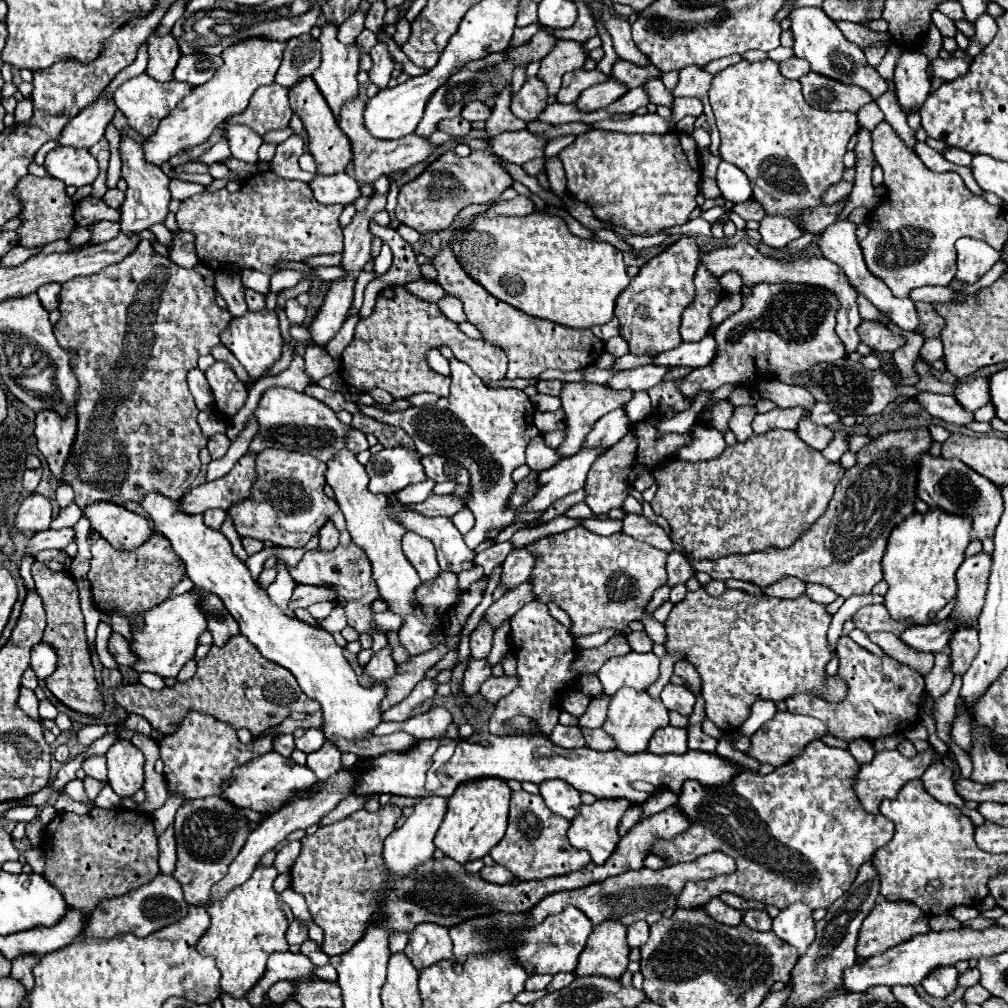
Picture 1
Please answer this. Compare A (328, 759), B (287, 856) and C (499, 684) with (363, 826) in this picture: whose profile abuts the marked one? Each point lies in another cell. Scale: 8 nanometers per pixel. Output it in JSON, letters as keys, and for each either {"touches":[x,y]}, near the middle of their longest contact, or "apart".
{"A":"apart","B":{"touches":[297,855]},"C":"apart"}

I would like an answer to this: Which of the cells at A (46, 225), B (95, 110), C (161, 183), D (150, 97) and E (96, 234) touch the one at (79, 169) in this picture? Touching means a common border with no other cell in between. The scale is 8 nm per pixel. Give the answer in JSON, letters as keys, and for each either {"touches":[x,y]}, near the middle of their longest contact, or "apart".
{"A":{"touches":[58,178]},"B":{"touches":[74,147]},"C":"apart","D":"apart","E":"apart"}

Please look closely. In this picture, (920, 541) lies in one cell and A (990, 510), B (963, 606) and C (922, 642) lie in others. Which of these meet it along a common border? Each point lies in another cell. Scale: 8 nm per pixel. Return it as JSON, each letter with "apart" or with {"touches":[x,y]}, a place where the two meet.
{"A":{"touches":[956,514]},"B":{"touches":[955,576]},"C":{"touches":[922,624]}}

